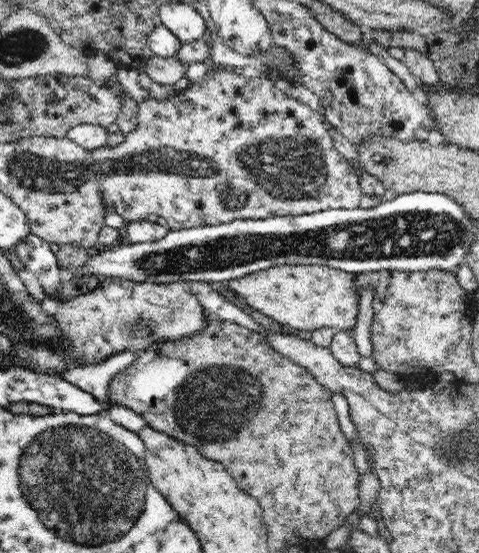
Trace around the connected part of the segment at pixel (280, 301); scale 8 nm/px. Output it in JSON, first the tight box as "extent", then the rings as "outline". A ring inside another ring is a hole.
{"extent":[227,264,360,332],"outline":[[[284,264],[227,281],[227,288],[245,298],[251,309],[296,332],[313,332],[318,328],[350,332],[355,326],[359,310],[360,293],[356,291],[355,275],[329,266]]]}

